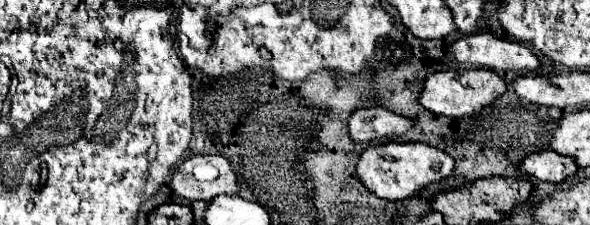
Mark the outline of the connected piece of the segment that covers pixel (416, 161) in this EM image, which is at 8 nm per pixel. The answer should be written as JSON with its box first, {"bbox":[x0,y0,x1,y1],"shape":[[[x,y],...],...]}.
{"bbox":[356,143,454,201],"shape":[[[386,143],[378,147],[368,147],[356,165],[356,173],[362,183],[386,201],[404,201],[428,187],[430,183],[440,183],[454,175],[454,159],[444,155],[444,151],[430,147],[426,143]]]}

